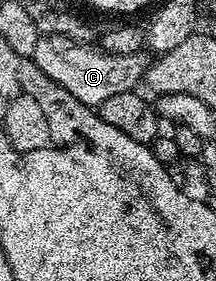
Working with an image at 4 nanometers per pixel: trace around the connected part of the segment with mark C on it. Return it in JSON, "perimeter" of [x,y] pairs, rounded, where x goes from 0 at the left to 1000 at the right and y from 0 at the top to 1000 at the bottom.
{"perimeter":[[[185,125],[148,214],[218,274],[403,381],[449,384],[486,352],[620,324],[667,288],[704,196],[685,181],[588,196],[505,192],[435,160],[370,160],[292,125]]]}

